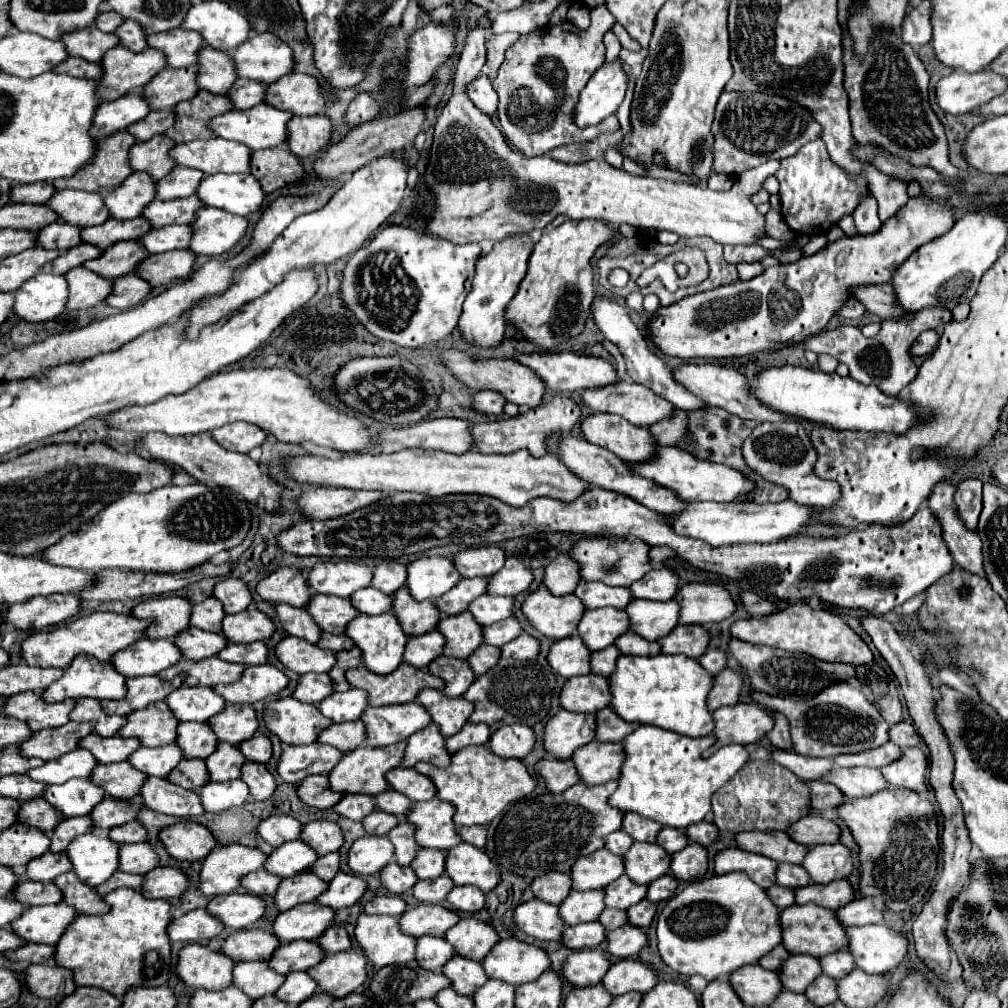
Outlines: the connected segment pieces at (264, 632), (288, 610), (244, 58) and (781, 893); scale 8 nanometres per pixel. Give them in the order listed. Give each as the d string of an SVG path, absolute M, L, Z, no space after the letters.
M248 607L236 615L226 615L222 621L222 633L230 643L254 643L260 639L270 639L274 631L274 621L256 607Z
M276 605L278 619L282 627L288 631L288 635L302 637L310 643L318 643L322 637L322 629L316 627L316 621L306 609L298 609L292 605Z
M272 33L252 35L244 45L230 51L230 55L236 61L238 77L256 79L268 85L294 71L292 49Z
M774 885L766 893L772 897L772 903L778 909L786 909L786 907L790 907L794 903L794 889L788 889L788 887L782 887L782 885Z

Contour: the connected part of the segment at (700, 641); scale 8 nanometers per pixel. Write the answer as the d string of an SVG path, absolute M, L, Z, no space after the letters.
M678 625L670 635L660 639L662 653L682 653L698 659L710 643L710 633L702 625Z

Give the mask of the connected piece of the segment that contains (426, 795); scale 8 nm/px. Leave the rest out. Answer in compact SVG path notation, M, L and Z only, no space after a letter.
M398 767L398 769L392 769L386 777L394 791L404 793L412 801L426 801L436 797L436 787L432 785L432 781L428 781L428 777L424 777L422 773L416 773L414 769Z

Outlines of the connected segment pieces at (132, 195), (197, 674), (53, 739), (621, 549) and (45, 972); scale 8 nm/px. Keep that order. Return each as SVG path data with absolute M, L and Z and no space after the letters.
M136 171L122 185L118 185L106 199L106 207L114 219L136 219L142 209L148 207L156 197L156 181L144 173Z
M208 657L202 661L188 661L182 659L180 669L188 675L186 683L188 687L196 687L196 685L204 685L204 687L214 687L220 683L234 683L242 677L246 665L236 665L236 663L228 663L222 661L220 657Z
M68 721L56 729L44 729L32 733L28 741L20 745L20 753L24 757L38 757L44 761L52 761L64 753L78 749L78 741L94 731L92 723L76 723Z
M594 537L594 539L580 539L570 555L580 563L580 575L584 581L602 581L610 587L616 585L632 585L640 577L644 577L648 571L652 571L650 557L648 557L650 545L640 539L614 539L614 537Z
M30 965L26 971L26 983L34 995L46 999L62 999L76 991L72 971L60 965Z

